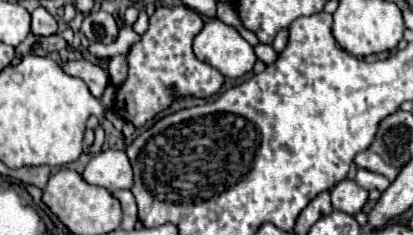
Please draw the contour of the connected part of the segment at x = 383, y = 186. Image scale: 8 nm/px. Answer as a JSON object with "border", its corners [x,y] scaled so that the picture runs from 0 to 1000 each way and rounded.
{"border":[[[869,715],[864,723],[864,749],[860,749],[860,774],[884,800],[884,809],[918,809],[918,817],[932,817],[942,800],[942,766],[923,740],[908,740],[908,732],[893,732],[884,715]]]}

